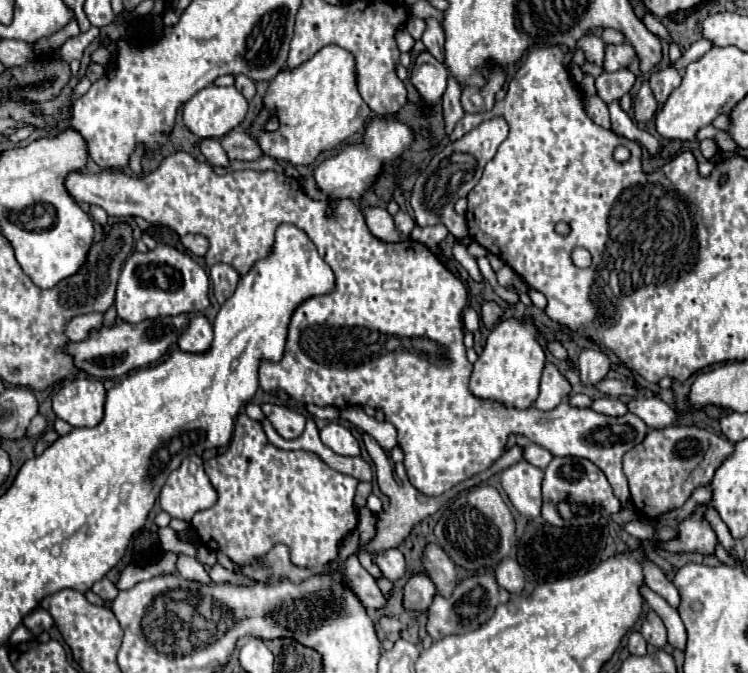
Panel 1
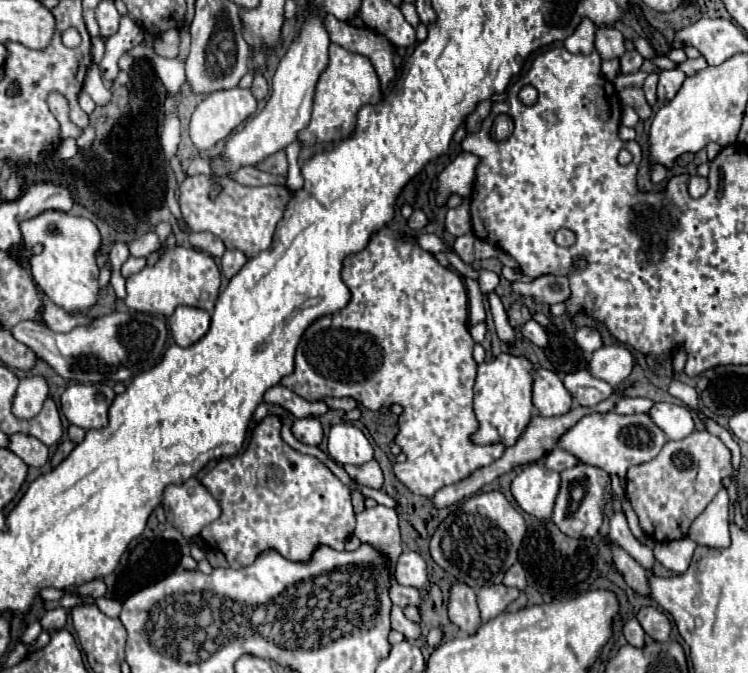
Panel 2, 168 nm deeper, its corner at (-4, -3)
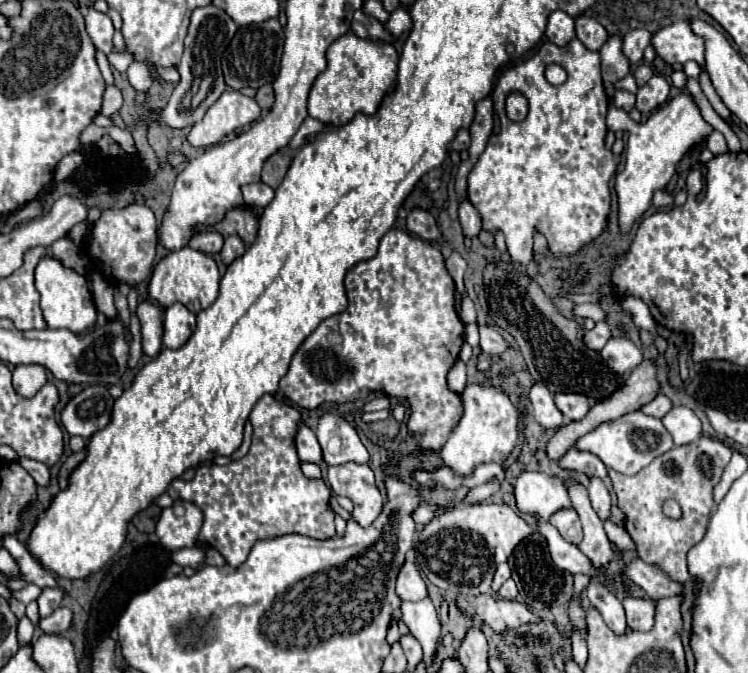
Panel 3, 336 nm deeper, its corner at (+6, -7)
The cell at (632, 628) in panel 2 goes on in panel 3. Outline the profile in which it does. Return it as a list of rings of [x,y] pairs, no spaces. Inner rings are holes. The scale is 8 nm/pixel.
[[[596,581],[588,587],[588,599],[590,599],[590,603],[594,603],[594,607],[600,611],[606,625],[614,633],[626,633],[628,627],[626,627],[624,607],[604,581]]]

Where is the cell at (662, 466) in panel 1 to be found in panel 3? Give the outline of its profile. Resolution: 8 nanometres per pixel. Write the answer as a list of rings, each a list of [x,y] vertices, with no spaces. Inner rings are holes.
[[[700,437],[688,445],[670,449],[668,453],[656,457],[648,467],[628,477],[618,471],[608,471],[614,491],[618,495],[618,507],[626,515],[626,531],[638,547],[638,555],[644,563],[656,565],[674,581],[690,581],[686,567],[686,553],[696,545],[708,527],[708,515],[714,507],[712,489],[720,481],[726,465],[730,463],[732,449],[718,439]],[[666,499],[678,501],[682,517],[670,519],[664,515],[662,505]]]

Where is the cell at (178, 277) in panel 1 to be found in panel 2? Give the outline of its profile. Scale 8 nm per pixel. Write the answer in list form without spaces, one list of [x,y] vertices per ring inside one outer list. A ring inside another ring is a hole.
[[[174,247],[154,267],[144,267],[140,273],[126,279],[126,305],[136,311],[162,315],[172,315],[178,305],[212,311],[220,285],[222,273],[212,255],[194,247]]]

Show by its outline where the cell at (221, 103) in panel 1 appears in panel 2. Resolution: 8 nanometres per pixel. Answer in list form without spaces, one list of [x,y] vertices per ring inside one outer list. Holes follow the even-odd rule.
[[[226,89],[218,93],[210,93],[200,101],[196,107],[192,119],[190,119],[190,139],[198,149],[212,149],[218,141],[226,139],[234,127],[238,127],[244,119],[248,119],[258,107],[258,101],[254,99],[250,89]]]

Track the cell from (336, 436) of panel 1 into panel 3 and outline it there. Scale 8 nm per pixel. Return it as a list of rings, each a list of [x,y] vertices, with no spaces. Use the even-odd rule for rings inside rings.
[[[332,413],[324,415],[318,423],[316,437],[328,465],[342,465],[350,461],[368,463],[368,451],[362,445],[356,429],[340,417]]]

